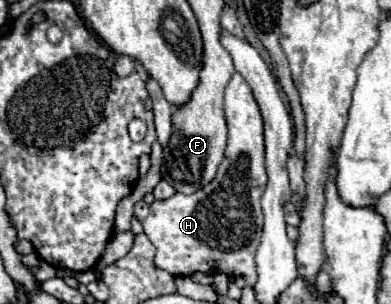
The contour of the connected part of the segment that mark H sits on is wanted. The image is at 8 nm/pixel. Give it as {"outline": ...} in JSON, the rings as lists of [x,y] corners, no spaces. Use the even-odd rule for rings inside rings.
{"outline":[[[234,73],[224,95],[224,111],[226,111],[226,123],[228,123],[228,147],[224,161],[218,167],[216,177],[202,187],[200,191],[192,195],[176,193],[170,199],[154,201],[150,205],[148,217],[142,221],[144,233],[156,247],[156,267],[172,273],[172,275],[190,275],[196,271],[214,273],[224,271],[226,275],[242,275],[248,283],[258,279],[254,255],[258,249],[258,243],[262,239],[262,191],[266,189],[266,165],[264,165],[264,139],[262,139],[262,117],[258,103],[252,97],[252,91],[248,83]]]}

